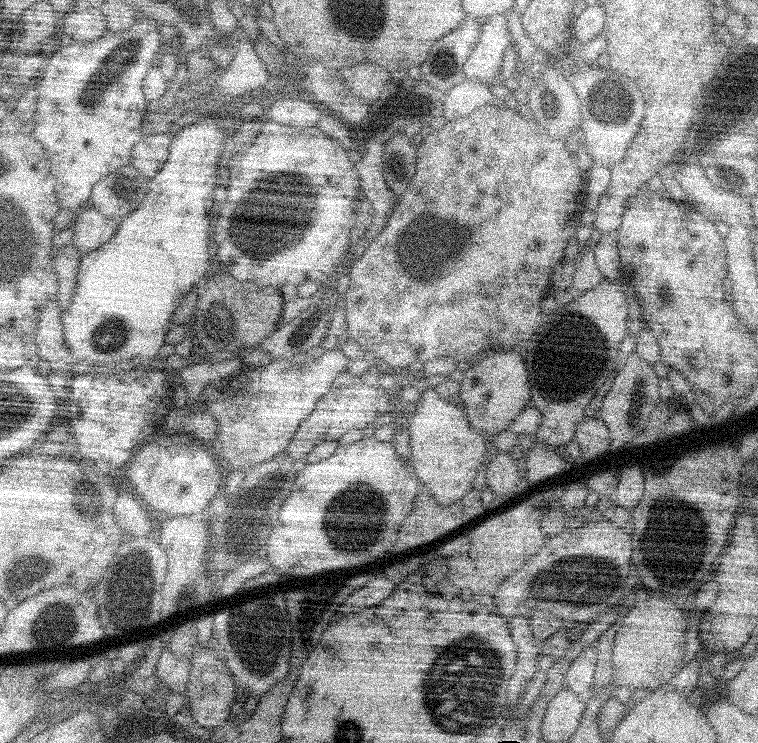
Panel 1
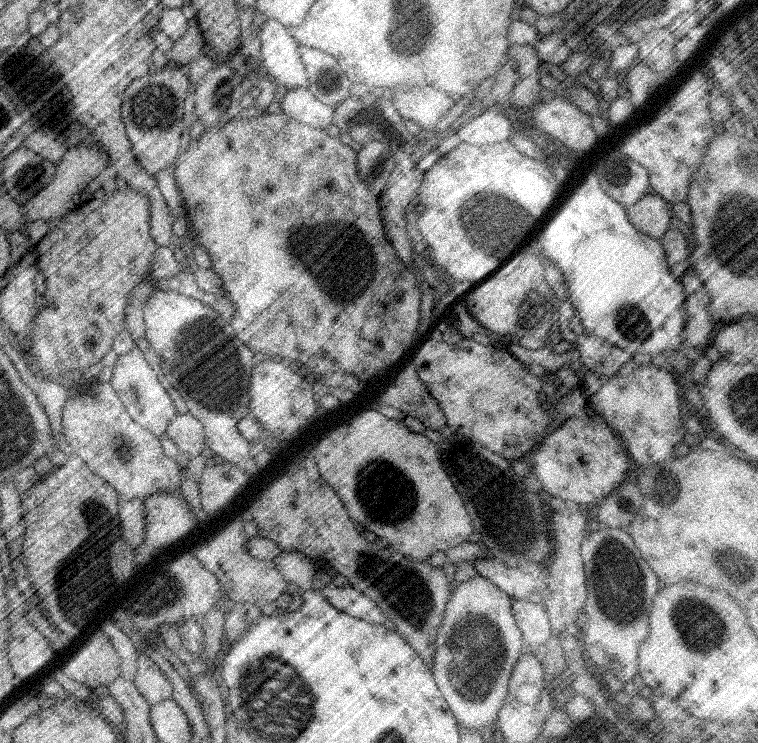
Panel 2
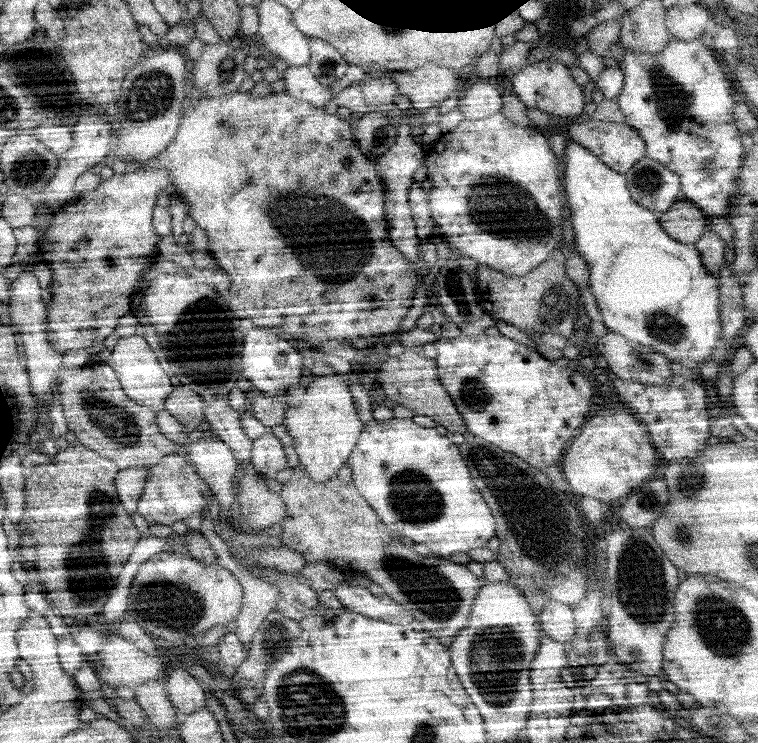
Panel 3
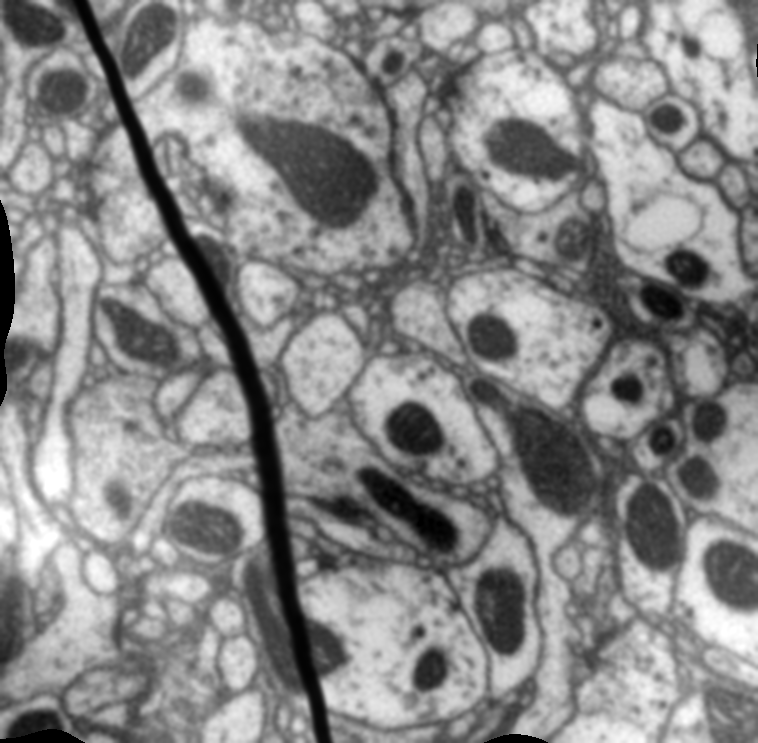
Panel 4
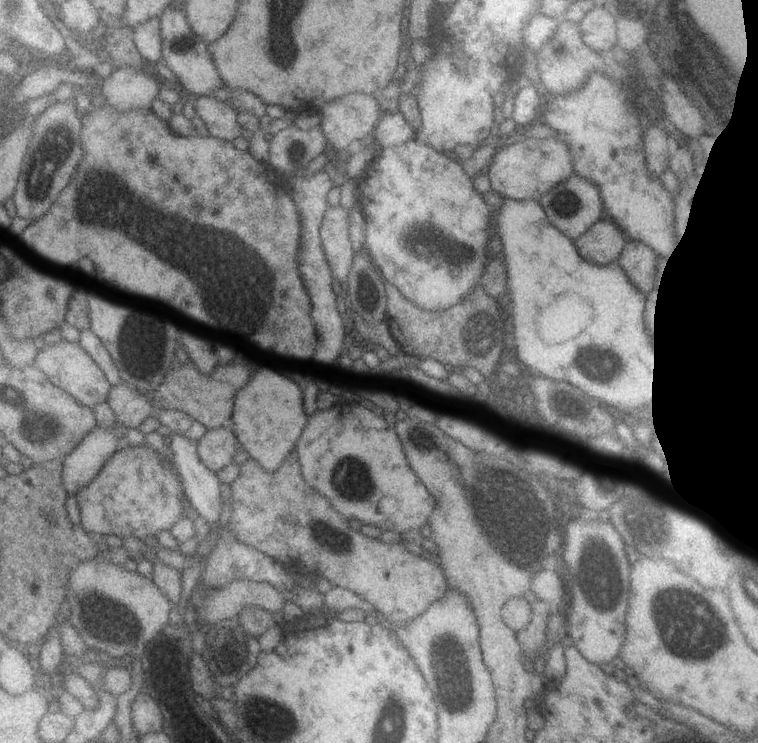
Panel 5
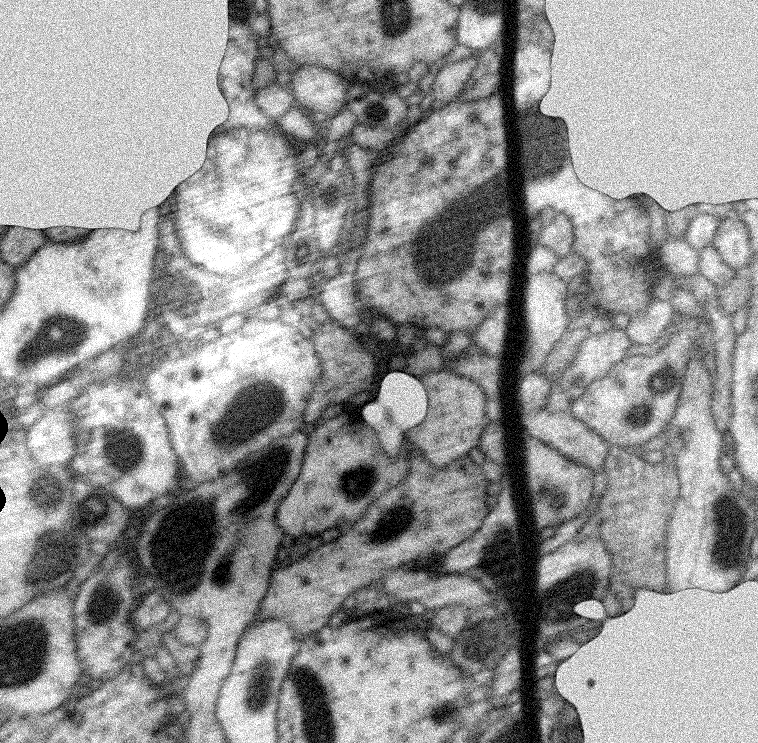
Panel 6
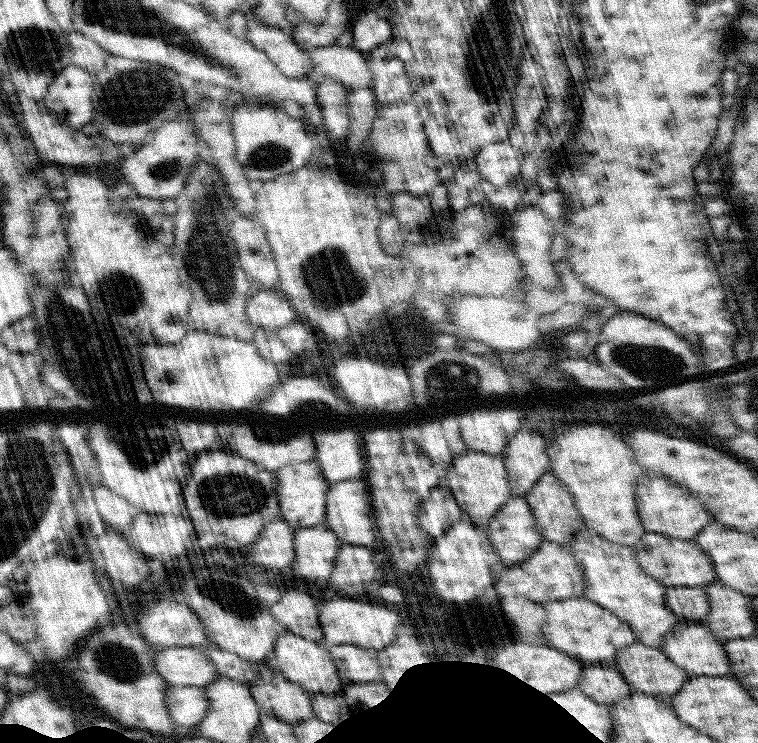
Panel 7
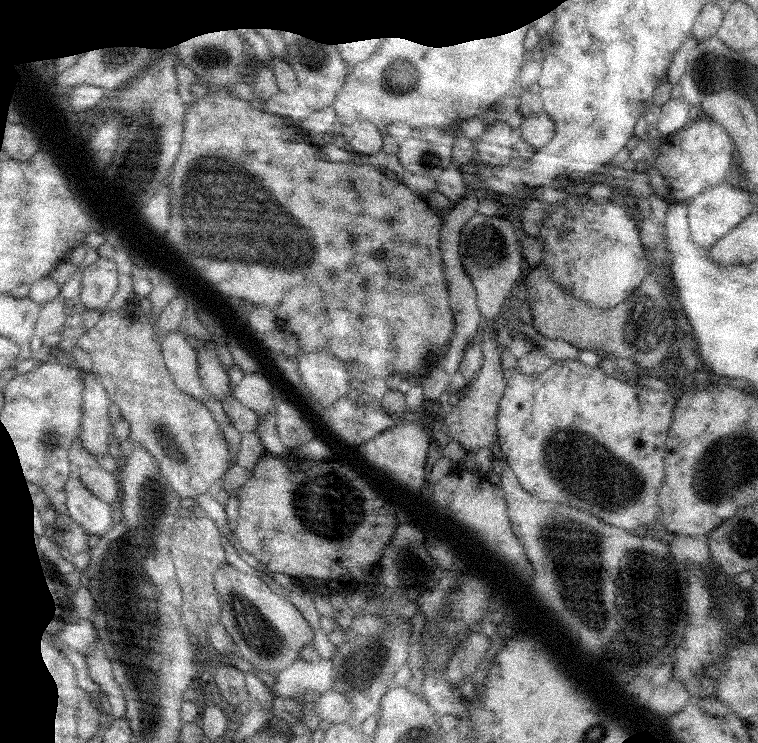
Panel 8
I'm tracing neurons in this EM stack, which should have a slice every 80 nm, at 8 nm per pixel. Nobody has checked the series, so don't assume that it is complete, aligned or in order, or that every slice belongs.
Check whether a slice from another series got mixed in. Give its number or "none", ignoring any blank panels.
7

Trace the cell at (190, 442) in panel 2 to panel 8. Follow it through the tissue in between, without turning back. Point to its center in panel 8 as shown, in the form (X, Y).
(293, 424)

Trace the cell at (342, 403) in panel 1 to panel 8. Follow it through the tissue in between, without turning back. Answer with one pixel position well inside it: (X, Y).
(471, 420)

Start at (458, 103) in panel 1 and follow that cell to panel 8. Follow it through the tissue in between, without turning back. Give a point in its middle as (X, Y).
(366, 139)

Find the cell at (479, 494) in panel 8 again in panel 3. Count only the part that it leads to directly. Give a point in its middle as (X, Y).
(413, 478)

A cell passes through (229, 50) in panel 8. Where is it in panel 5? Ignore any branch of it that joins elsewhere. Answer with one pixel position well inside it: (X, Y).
(75, 11)

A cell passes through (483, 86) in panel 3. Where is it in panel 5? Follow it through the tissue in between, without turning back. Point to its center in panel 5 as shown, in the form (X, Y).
(392, 128)

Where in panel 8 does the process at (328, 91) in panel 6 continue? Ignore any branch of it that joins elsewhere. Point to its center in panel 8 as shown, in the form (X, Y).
(493, 145)

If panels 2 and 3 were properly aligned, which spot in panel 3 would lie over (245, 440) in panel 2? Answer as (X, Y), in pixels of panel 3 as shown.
(234, 412)

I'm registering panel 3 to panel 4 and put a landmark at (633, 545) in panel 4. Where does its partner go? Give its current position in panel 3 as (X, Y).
(629, 607)

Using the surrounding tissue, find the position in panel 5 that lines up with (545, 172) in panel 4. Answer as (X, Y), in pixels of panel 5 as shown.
(442, 266)

